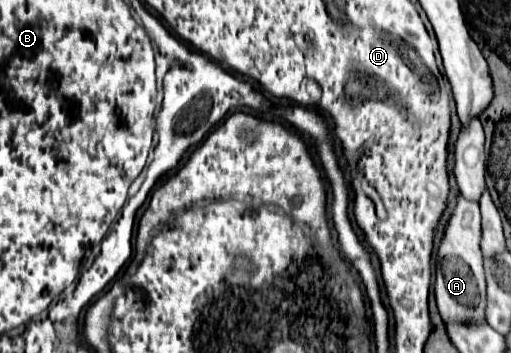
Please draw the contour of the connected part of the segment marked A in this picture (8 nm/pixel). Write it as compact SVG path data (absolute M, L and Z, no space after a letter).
M460 195L438 249L438 269L434 283L436 303L446 325L478 325L486 321L486 277L480 239L480 209Z

